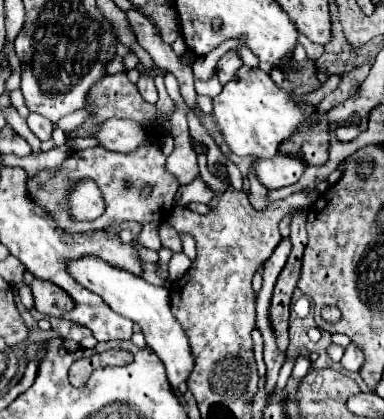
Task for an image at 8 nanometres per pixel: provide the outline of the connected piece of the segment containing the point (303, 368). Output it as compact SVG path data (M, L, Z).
M297 358L297 360L295 360L295 366L293 366L293 372L291 372L291 378L303 380L303 376L307 374L309 368L311 368L311 364L309 364L307 358Z

